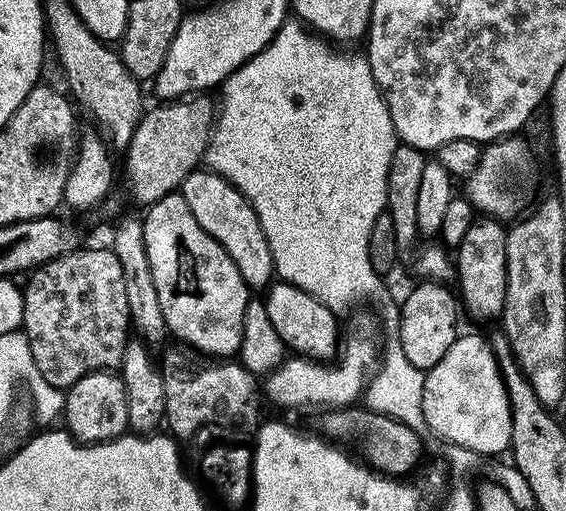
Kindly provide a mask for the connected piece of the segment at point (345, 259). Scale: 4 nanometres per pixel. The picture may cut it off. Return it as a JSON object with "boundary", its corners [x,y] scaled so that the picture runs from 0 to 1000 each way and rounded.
{"boundary":[[[507,39],[502,43],[493,55],[493,63],[479,78],[479,86],[472,86],[472,94],[465,94],[465,102],[458,102],[449,114],[436,117],[436,125],[424,129],[389,170],[387,221],[359,317],[367,331],[378,333],[387,344],[394,344],[406,360],[419,366],[420,376],[447,401],[447,413],[458,423],[458,438],[472,462],[472,477],[479,485],[482,503],[482,526],[495,550],[512,552],[516,560],[535,564],[535,571],[557,579],[590,611],[617,607],[629,591],[654,591],[655,597],[668,599],[664,620],[670,630],[670,620],[673,620],[673,630],[680,636],[680,677],[677,669],[677,691],[671,695],[670,714],[645,759],[643,793],[677,814],[719,830],[728,841],[744,845],[753,840],[747,810],[747,751],[753,726],[733,720],[733,712],[726,712],[726,705],[719,705],[719,697],[712,697],[705,652],[708,611],[703,585],[698,587],[687,577],[677,544],[663,534],[655,521],[655,509],[650,505],[650,466],[655,462],[657,442],[684,403],[684,337],[691,329],[691,305],[705,282],[705,272],[691,243],[691,219],[684,211],[680,190],[673,186],[663,149],[655,141],[650,112],[643,104],[608,106],[602,98],[608,96],[597,94],[590,84],[562,70],[555,61],[534,49],[530,41]]]}

